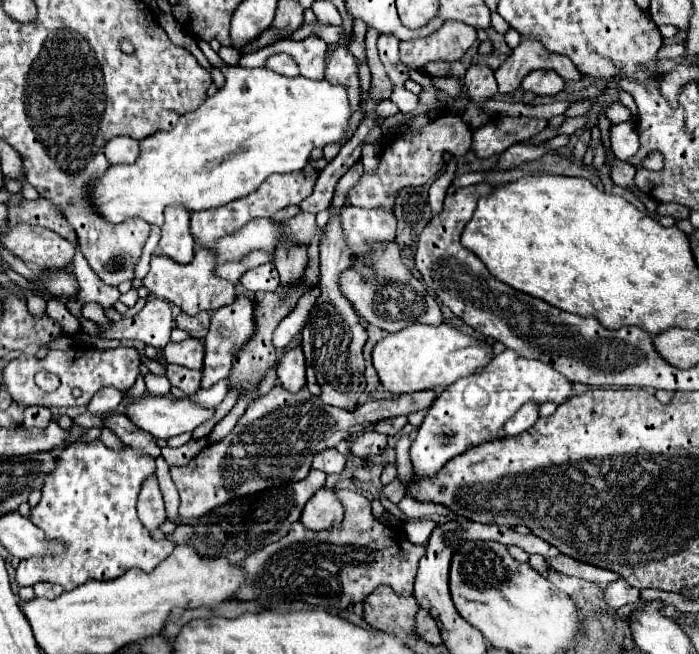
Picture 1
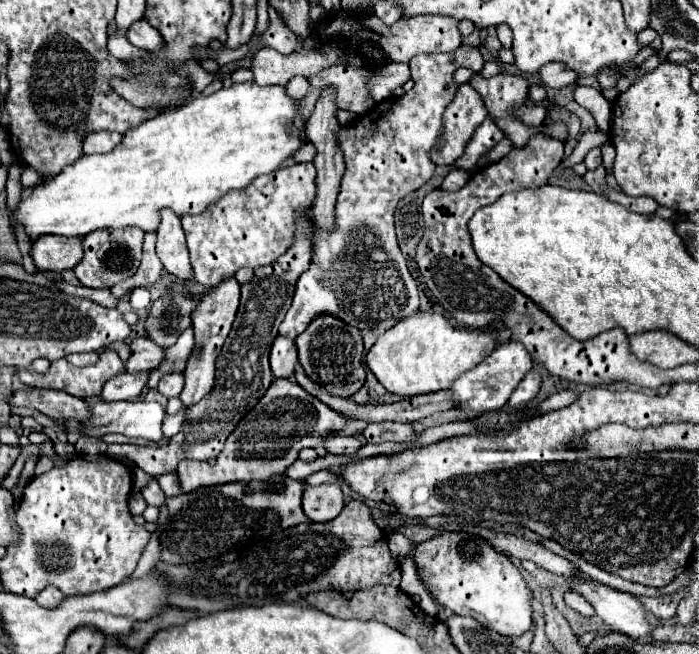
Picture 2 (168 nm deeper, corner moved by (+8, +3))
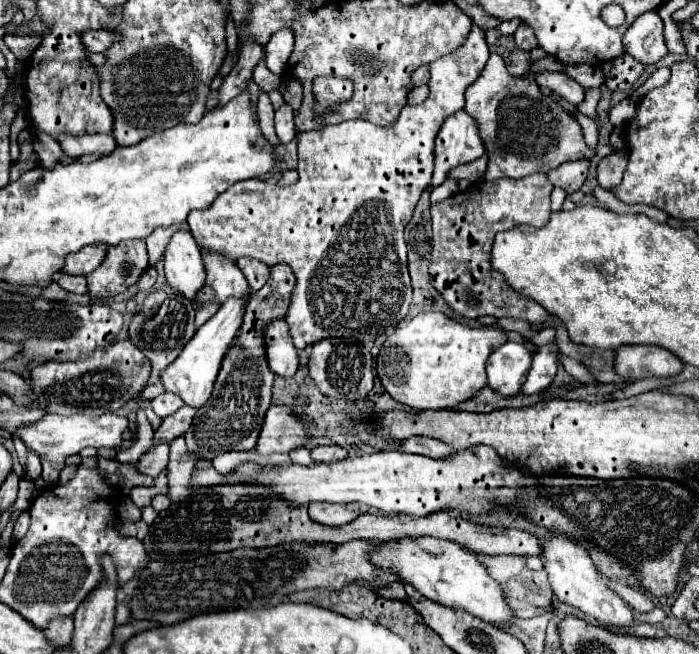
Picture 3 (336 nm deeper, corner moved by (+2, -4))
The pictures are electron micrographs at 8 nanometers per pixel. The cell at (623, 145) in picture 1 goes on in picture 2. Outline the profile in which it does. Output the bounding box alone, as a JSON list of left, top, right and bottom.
[575,86,613,134]

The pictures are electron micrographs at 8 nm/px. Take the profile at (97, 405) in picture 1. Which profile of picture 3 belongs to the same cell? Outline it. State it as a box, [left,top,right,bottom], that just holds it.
[161,299,247,409]

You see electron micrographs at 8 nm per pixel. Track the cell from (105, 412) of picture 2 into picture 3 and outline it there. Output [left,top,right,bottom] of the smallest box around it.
[15,413,129,469]

